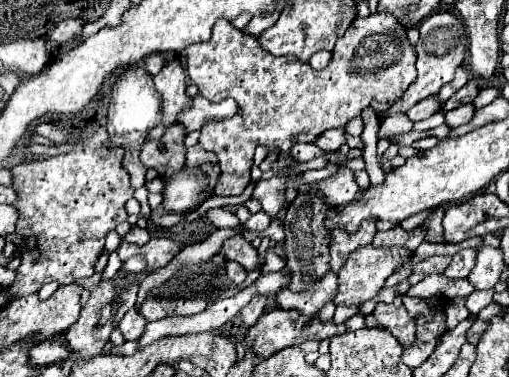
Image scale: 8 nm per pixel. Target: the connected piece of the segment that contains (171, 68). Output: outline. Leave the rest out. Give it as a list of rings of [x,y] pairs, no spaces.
[[[180,60],[166,62],[160,74],[154,76],[154,84],[162,94],[162,122],[150,130],[148,140],[160,140],[164,132],[176,124],[178,114],[192,106],[192,98],[186,94],[186,72]]]

